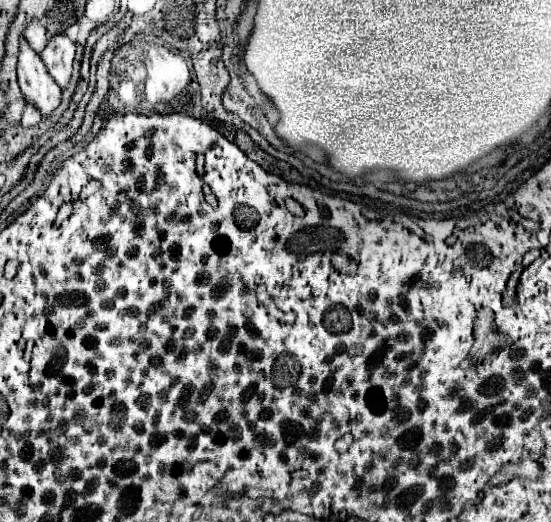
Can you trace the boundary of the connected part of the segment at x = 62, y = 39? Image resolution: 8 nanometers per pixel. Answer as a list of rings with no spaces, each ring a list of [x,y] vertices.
[[[56,34],[48,40],[48,46],[40,54],[48,74],[56,80],[56,84],[66,90],[70,84],[72,74],[72,60],[74,60],[74,42],[66,34]]]

